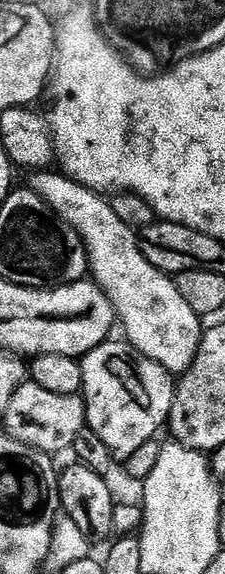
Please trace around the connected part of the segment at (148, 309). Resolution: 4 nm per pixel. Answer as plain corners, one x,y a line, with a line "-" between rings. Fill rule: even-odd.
57,169
39,170
33,175
32,188
82,237
86,260
93,281
97,282
112,304
125,341
135,346
148,360
156,360
171,375
181,376
196,360
204,333
203,319
188,306
175,279
158,270
138,247
135,227
124,224
112,212
110,198
90,186
80,184

